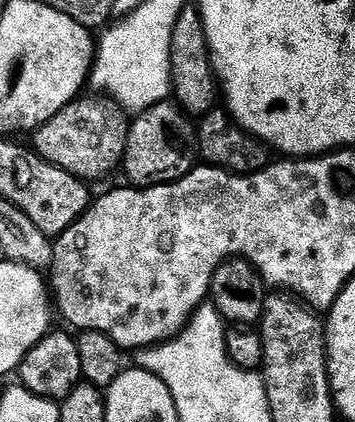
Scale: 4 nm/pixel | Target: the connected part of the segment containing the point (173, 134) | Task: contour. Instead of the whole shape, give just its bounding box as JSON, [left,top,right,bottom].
[124,103,199,188]

